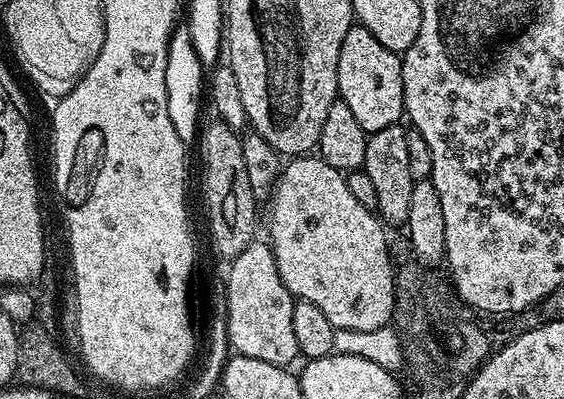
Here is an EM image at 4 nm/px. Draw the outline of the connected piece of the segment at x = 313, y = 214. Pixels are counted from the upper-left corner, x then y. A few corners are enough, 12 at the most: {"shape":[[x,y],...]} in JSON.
{"shape":[[317,155],[269,201],[284,287],[335,329],[393,315],[383,222]]}

